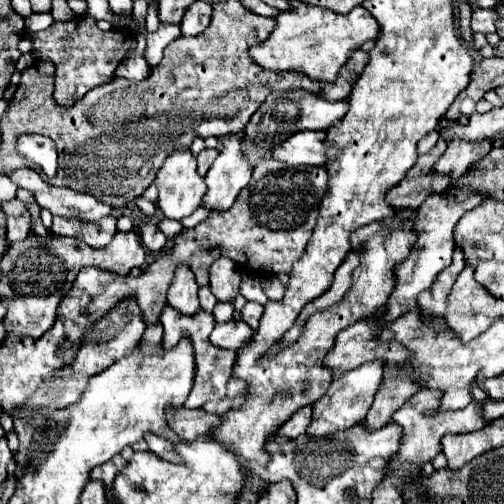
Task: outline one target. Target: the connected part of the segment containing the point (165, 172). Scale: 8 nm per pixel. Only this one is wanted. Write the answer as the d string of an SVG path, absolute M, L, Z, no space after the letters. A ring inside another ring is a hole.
M178 148L174 150L162 164L162 168L156 172L154 180L158 188L158 206L164 212L166 218L172 220L182 220L190 216L200 204L206 194L206 182L204 178L196 172L196 156L192 156L190 148Z

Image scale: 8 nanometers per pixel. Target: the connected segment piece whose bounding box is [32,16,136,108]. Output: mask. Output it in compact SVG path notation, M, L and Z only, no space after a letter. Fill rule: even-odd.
M89 16L80 19L72 18L68 22L54 22L50 28L32 34L32 46L44 60L52 60L56 64L56 90L54 100L60 106L72 108L88 90L94 86L106 84L114 78L120 62L128 58L134 50L136 34L130 30L102 31L96 20Z

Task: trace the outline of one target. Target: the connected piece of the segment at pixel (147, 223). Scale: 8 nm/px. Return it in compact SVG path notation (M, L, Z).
M148 218L140 224L140 238L142 238L142 244L150 252L160 252L166 246L166 236L158 230L156 222L148 220Z

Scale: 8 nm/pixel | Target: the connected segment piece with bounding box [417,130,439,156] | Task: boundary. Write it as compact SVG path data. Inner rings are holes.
M434 130L424 137L417 145L418 155L426 154L438 141L439 133Z

